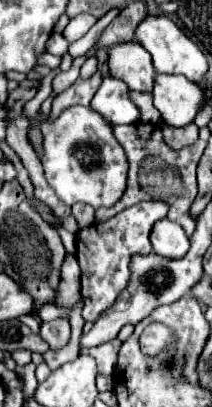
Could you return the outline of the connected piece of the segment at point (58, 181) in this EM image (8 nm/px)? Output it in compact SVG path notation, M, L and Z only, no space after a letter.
M70 106L54 120L38 115L29 120L28 130L34 123L39 124L42 134L40 162L44 166L48 184L64 204L72 206L76 202L84 202L94 208L102 208L120 200L126 190L128 160L124 158L124 150L120 150L120 144L112 134L112 126L106 124L98 112L90 110L88 106Z

